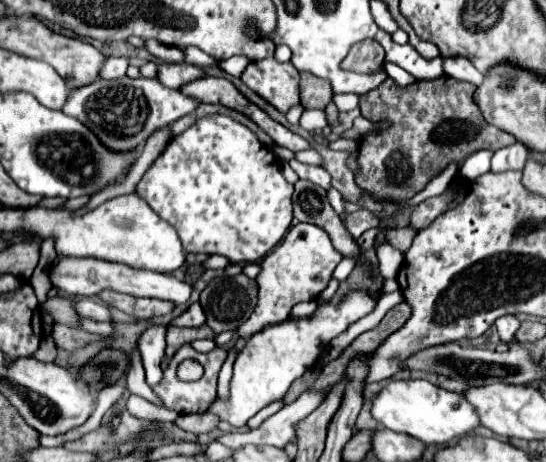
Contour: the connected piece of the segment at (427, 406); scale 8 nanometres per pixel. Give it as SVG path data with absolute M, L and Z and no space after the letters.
M424 379L410 381L390 381L372 403L372 417L382 423L386 429L412 435L428 445L444 445L452 439L460 439L478 429L480 417L466 397L456 391L446 391L442 387L432 385Z

